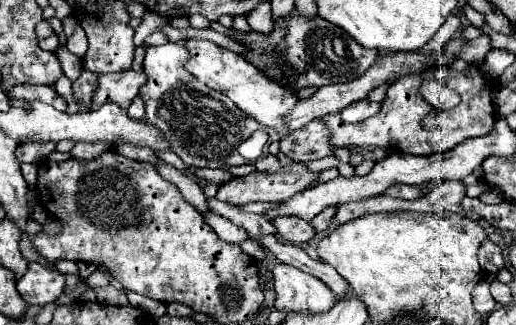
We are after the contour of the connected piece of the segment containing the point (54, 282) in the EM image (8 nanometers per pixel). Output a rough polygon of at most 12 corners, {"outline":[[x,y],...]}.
{"outline":[[29,264],[17,290],[29,306],[45,306],[63,294],[59,270]]}

